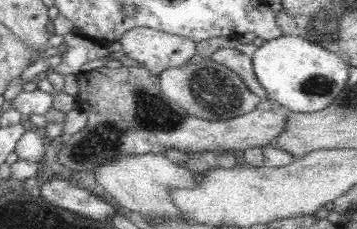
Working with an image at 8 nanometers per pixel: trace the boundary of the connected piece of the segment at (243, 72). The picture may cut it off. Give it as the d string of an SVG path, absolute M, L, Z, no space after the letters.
M222 48L222 50L214 50L214 53L211 54L211 60L234 71L252 94L263 100L267 98L266 89L255 76L253 58L249 58L245 53L241 53L237 49Z

